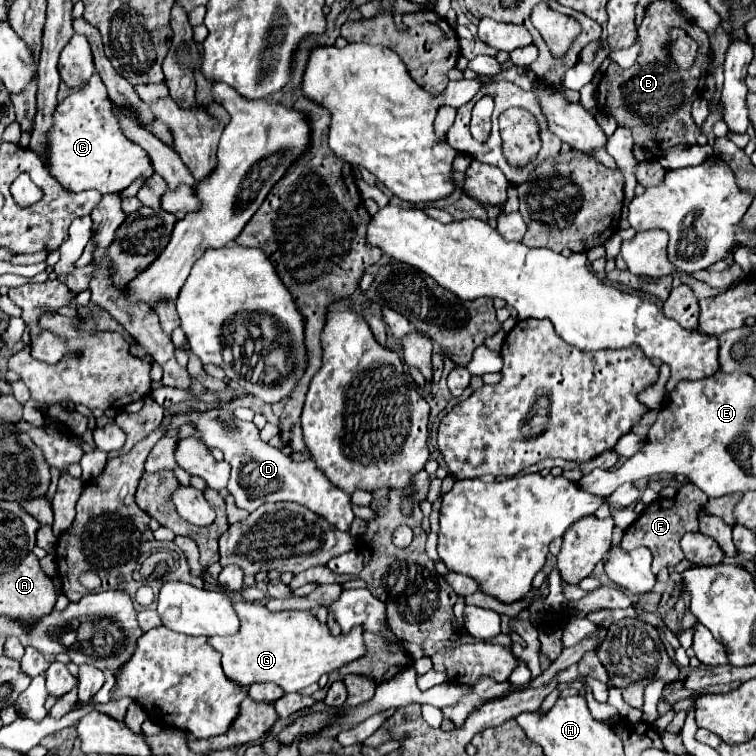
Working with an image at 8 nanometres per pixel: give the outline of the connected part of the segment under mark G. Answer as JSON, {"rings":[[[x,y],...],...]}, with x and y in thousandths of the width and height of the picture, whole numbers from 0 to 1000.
{"rings":[[[315,795],[310,808],[317,819],[317,835],[307,843],[275,843],[275,853],[294,864],[296,893],[328,911],[336,903],[360,901],[376,911],[376,917],[399,914],[418,903],[423,893],[437,890],[476,866],[481,866],[481,848],[476,829],[460,840],[439,843],[434,829],[423,824],[410,808],[354,808],[344,798]]]}

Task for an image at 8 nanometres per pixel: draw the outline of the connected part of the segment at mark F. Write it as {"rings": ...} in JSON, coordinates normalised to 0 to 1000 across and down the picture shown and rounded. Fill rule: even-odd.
{"rings":[[[907,639],[907,642],[899,642],[897,647],[897,655],[889,657],[889,660],[870,660],[873,665],[868,668],[860,668],[825,705],[825,713],[823,713],[823,726],[825,729],[833,729],[833,726],[841,726],[847,721],[858,721],[858,726],[862,730],[862,758],[868,761],[876,750],[886,750],[886,747],[894,747],[905,739],[905,731],[899,726],[899,710],[910,702],[923,702],[923,689],[921,689],[921,679],[926,673],[937,676],[939,681],[950,681],[955,684],[963,694],[968,694],[968,671],[974,668],[974,663],[979,660],[981,655],[979,652],[963,652],[958,657],[950,657],[950,660],[942,660],[937,655],[931,655],[931,649],[926,649],[918,639]]]}

